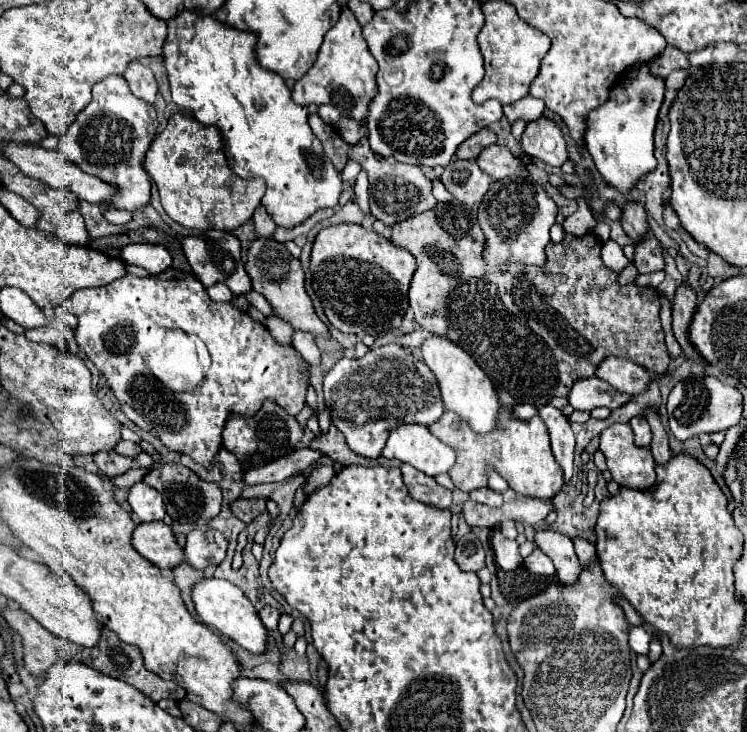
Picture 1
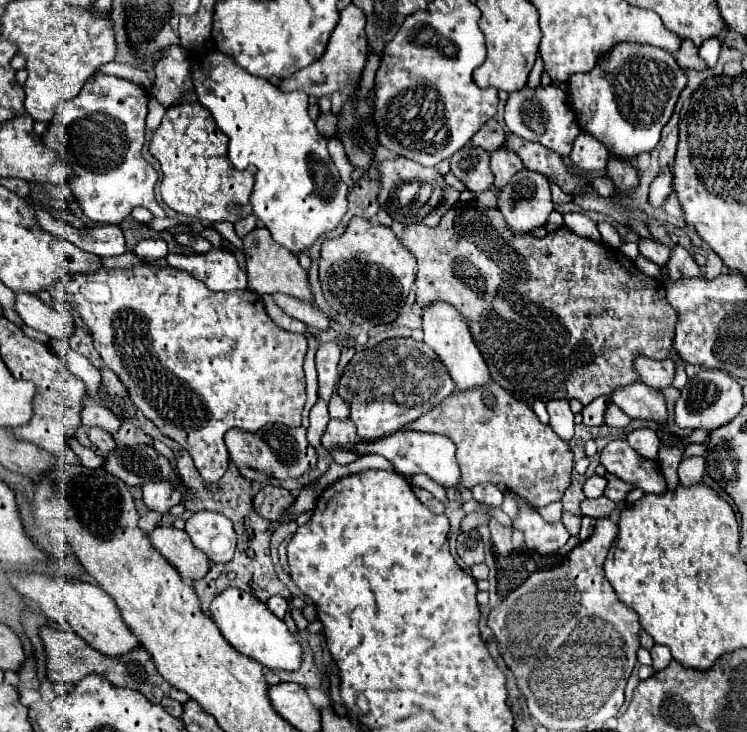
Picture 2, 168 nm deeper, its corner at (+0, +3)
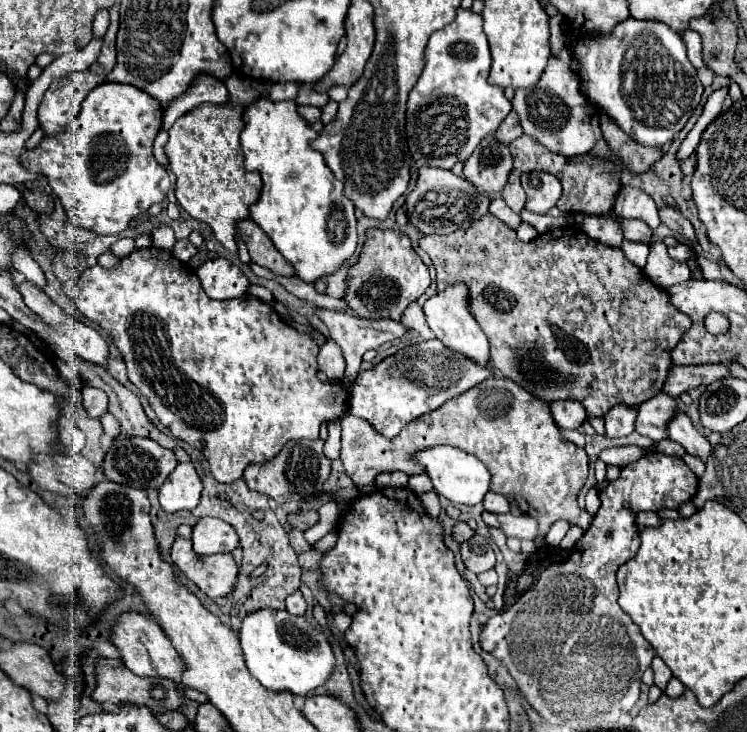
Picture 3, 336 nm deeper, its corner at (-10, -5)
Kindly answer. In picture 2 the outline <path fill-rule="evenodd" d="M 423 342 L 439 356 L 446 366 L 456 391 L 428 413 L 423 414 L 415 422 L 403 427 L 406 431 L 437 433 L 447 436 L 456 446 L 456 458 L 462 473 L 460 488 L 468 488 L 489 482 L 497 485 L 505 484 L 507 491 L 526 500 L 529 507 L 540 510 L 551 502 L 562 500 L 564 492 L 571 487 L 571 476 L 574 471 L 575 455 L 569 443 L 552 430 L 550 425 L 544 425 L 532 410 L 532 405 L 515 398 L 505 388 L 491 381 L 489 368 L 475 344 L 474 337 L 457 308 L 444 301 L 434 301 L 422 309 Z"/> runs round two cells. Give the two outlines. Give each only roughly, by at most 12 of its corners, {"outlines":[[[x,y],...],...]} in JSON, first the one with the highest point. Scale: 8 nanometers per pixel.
{"outlines":[[[434,301],[422,309],[423,342],[456,391],[491,382],[468,322]],[[491,381],[403,429],[454,442],[460,488],[502,483],[540,510],[575,455]]]}

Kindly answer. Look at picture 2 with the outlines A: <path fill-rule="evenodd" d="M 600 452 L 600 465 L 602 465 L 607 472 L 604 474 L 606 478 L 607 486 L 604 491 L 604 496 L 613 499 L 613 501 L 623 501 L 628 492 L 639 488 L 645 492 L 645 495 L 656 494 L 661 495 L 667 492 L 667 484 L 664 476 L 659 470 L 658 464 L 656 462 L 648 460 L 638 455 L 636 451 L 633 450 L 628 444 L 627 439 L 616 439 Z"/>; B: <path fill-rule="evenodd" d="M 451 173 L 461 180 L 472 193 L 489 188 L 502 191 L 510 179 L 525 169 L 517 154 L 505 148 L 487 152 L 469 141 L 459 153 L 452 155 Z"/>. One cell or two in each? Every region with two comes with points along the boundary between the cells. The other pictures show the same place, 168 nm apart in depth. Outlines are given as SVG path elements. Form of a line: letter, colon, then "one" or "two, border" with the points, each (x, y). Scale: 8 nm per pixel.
A: two, border (607, 472), (618, 475), (635, 487)
B: two, border (491, 152), (490, 168), (494, 176), (492, 184), (494, 187)

